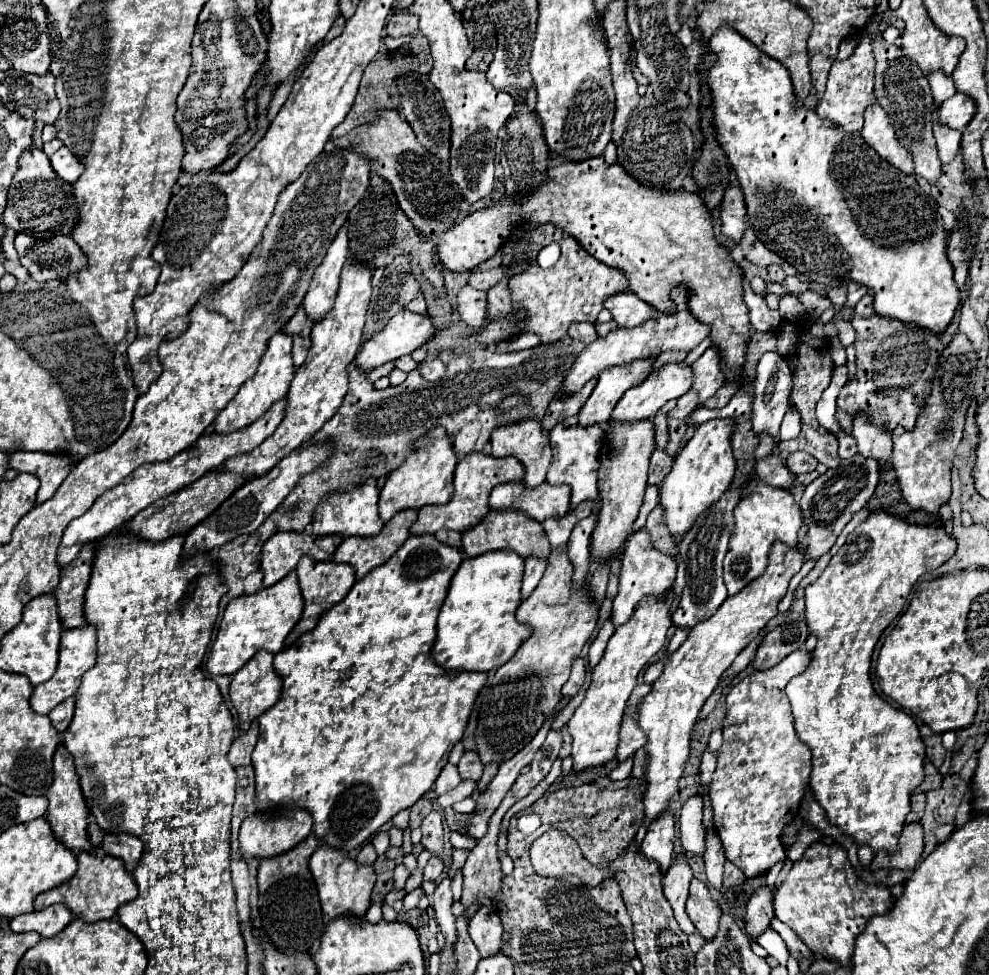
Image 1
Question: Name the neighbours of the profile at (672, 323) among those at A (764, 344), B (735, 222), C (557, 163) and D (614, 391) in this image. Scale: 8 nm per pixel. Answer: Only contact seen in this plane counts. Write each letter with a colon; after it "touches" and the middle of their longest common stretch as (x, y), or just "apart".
A: apart
B: apart
C: touches (688, 306)
D: touches (626, 363)

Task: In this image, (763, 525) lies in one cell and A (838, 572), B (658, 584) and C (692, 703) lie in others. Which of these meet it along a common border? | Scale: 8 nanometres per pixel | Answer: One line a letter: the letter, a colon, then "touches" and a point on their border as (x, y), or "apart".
A: apart
B: apart
C: touches (766, 563)

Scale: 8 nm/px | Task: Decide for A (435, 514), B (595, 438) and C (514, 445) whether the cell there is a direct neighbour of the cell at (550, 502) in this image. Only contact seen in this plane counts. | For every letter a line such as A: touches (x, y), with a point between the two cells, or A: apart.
A: touches (496, 486)
B: touches (568, 487)
C: touches (534, 486)

